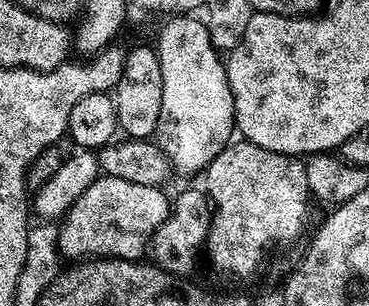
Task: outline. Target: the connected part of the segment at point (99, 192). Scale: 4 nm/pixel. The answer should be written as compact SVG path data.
M96 177L59 223L59 253L68 260L139 259L139 254L149 249L156 229L171 213L171 199L160 189L159 185Z

